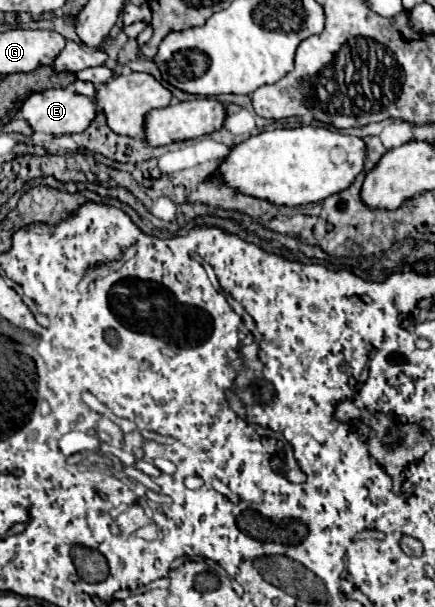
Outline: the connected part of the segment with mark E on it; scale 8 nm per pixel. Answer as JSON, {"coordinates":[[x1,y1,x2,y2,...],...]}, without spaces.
{"coordinates":[[46,89,40,93,32,93,20,107,20,117,24,121,28,121,28,125,32,127,34,133,40,135,64,135,64,133,80,133,84,131,90,121,96,117,96,105,94,99,84,97,84,95,76,95,68,89]]}

